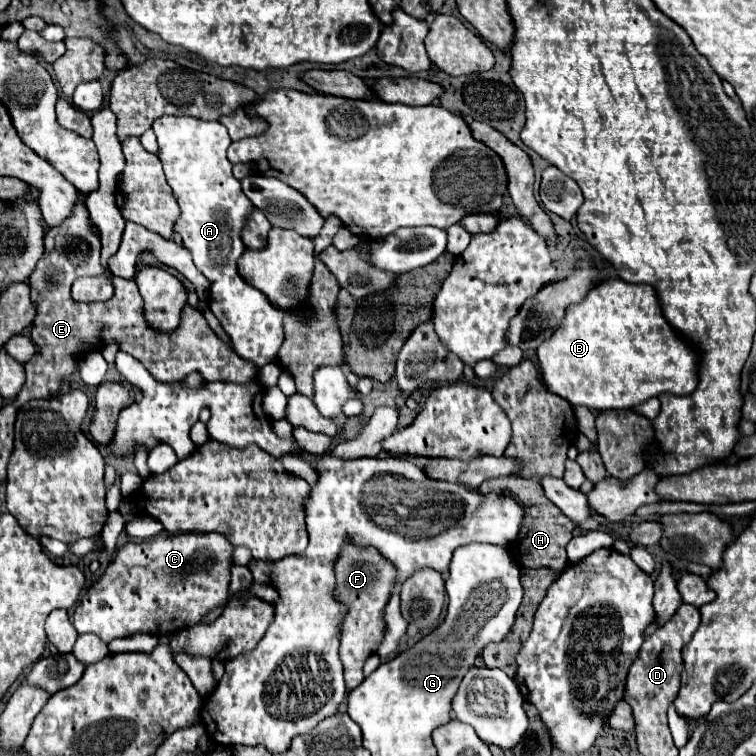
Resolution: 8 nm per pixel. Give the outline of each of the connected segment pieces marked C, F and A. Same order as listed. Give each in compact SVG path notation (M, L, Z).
M184 533L184 535L158 535L146 541L130 541L118 549L116 559L106 567L104 575L86 591L86 595L74 607L74 627L78 633L94 633L104 643L118 637L128 637L136 631L162 635L168 631L184 629L200 623L206 613L228 597L230 585L230 555L232 545L216 533Z
M346 543L342 559L336 563L336 597L348 605L348 615L342 623L342 639L340 639L340 659L344 663L344 679L348 689L358 687L362 683L362 665L364 661L376 653L376 647L380 645L380 639L384 635L384 621L382 621L382 609L384 603L388 603L392 593L392 579L396 577L396 571L392 571L392 565L376 551L358 549Z
M164 115L156 119L152 129L158 137L158 157L162 159L168 185L182 209L174 231L182 235L182 243L190 249L196 267L210 281L208 307L230 337L234 353L262 369L278 357L284 341L284 313L272 307L266 295L240 279L236 271L236 259L244 251L240 231L254 205L242 193L240 181L232 177L232 165L226 157L226 149L232 143L228 131L218 121L202 121L188 115Z

